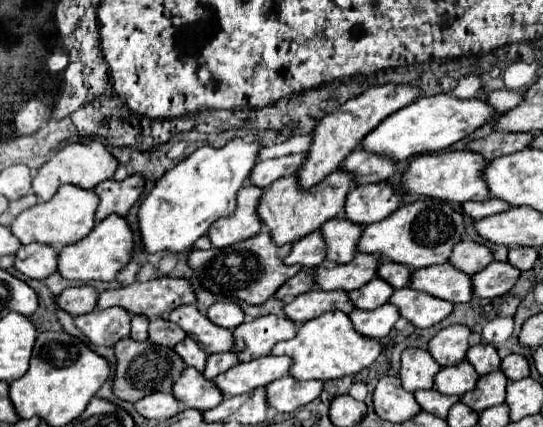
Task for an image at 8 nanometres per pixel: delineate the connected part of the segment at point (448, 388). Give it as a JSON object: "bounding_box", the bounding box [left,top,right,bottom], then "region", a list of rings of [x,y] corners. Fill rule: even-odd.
{"bounding_box":[435,359,479,395],"region":[[[465,359],[457,365],[445,367],[435,375],[435,389],[445,393],[445,395],[465,395],[467,391],[471,391],[477,383],[479,375],[477,371],[471,367],[471,363]]]}

